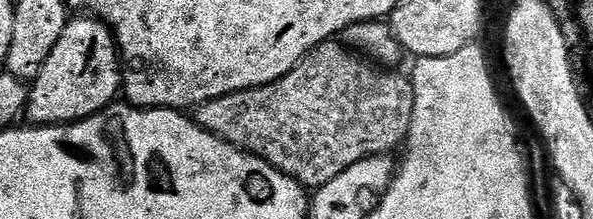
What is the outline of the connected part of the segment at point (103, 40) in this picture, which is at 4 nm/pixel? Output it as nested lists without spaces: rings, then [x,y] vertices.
[[[97,19],[86,21],[71,20],[62,38],[52,47],[52,55],[40,67],[28,89],[28,100],[24,110],[25,116],[31,117],[33,124],[38,127],[65,127],[74,121],[81,121],[83,117],[91,117],[94,113],[101,113],[114,96],[120,93],[120,77],[118,81],[119,54],[112,44],[112,33],[103,22]]]

